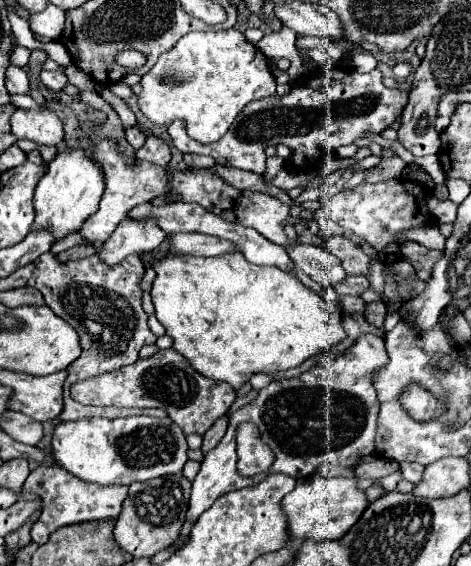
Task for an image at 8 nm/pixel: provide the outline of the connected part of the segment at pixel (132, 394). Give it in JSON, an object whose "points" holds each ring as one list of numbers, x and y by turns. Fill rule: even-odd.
{"points":[[174,348,160,350,146,360,138,360,130,366,118,368,94,376,90,380,78,380,72,384,70,394,76,402,88,406,124,406,124,408,164,408,168,416,188,434,204,434,218,418,222,418,232,402,236,392,228,382,214,382,200,376,180,352]]}

